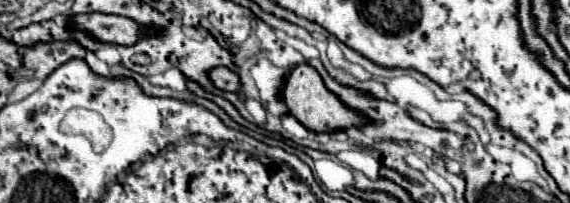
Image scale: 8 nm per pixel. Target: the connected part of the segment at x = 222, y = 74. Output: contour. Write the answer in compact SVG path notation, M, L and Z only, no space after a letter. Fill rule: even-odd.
M215 67L209 73L209 79L213 81L213 85L221 91L239 91L241 83L239 83L239 75L227 67Z

